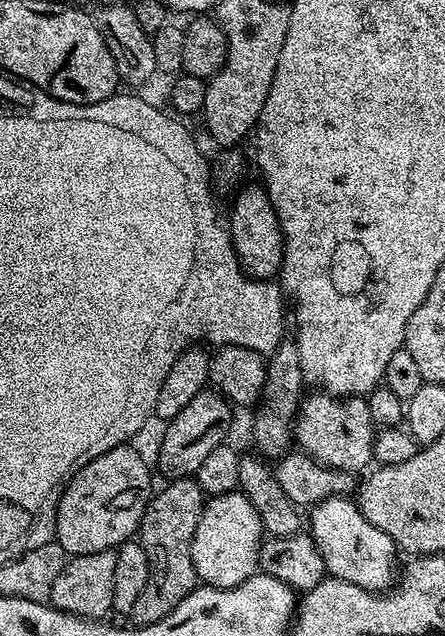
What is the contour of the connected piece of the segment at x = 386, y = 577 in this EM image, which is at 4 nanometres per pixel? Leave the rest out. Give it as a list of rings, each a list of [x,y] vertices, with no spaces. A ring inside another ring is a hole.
[[[348,497],[327,499],[311,508],[312,532],[310,532],[310,538],[316,544],[318,553],[322,557],[324,571],[331,578],[341,579],[350,585],[358,585],[367,591],[383,593],[389,590],[398,578],[398,566],[396,567],[398,548],[394,541],[390,541],[390,537],[386,537],[386,533],[382,533],[382,529],[374,529],[374,525],[370,525],[370,521],[366,521],[366,517],[362,517],[359,506],[353,500],[351,503],[350,500],[351,498]]]

